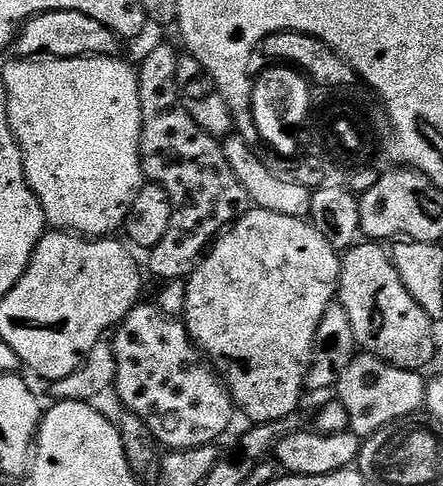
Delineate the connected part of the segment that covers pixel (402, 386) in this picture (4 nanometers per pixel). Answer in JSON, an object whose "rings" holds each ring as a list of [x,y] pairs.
{"rings":[[[358,355],[342,371],[334,386],[335,396],[349,412],[351,432],[361,439],[374,436],[379,429],[419,414],[425,408],[425,386],[419,372],[400,369],[378,357]]]}

